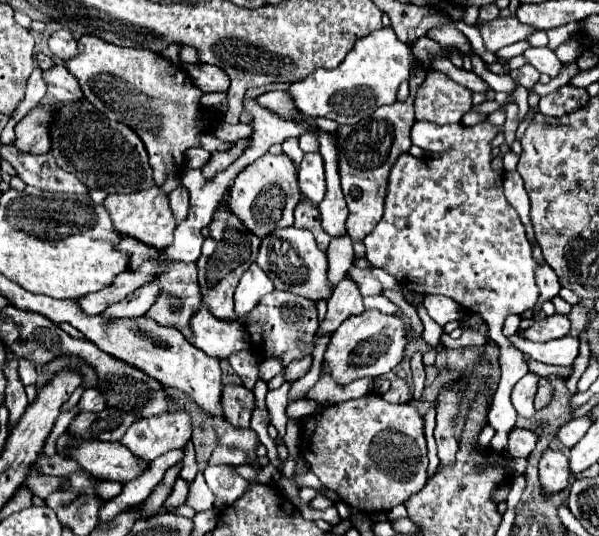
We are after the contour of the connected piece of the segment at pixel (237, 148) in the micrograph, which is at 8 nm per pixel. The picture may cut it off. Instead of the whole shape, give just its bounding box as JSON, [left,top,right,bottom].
[202,140,248,178]

